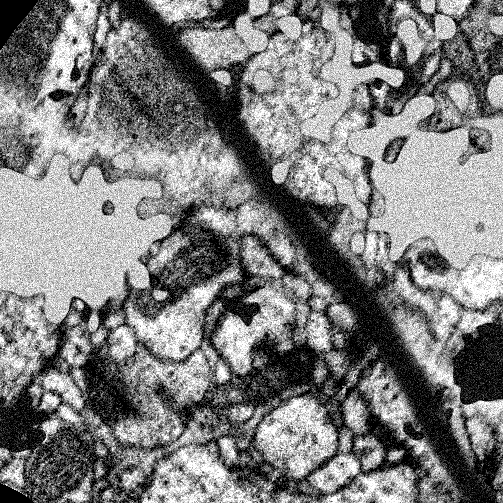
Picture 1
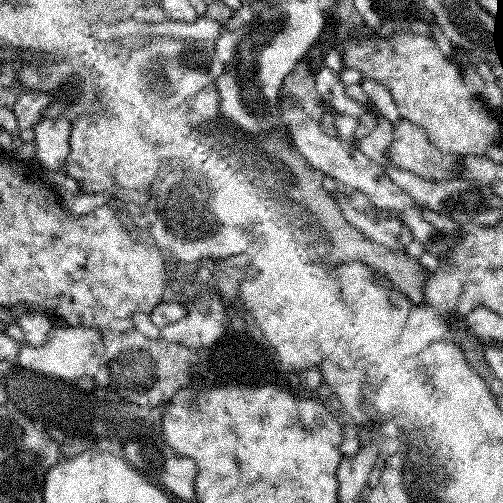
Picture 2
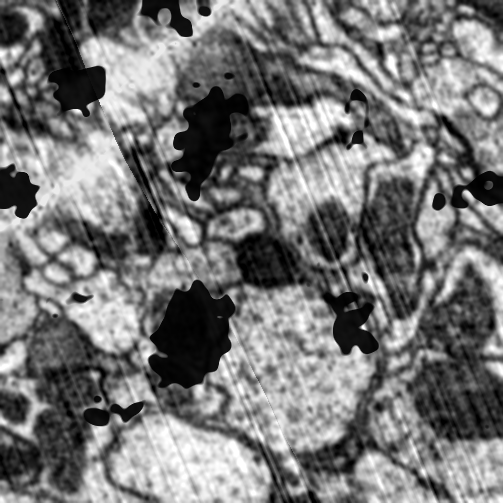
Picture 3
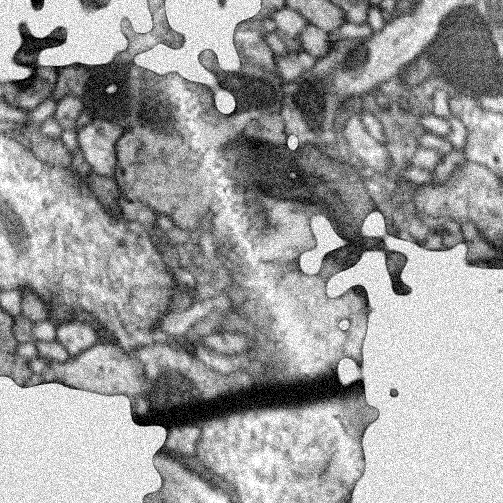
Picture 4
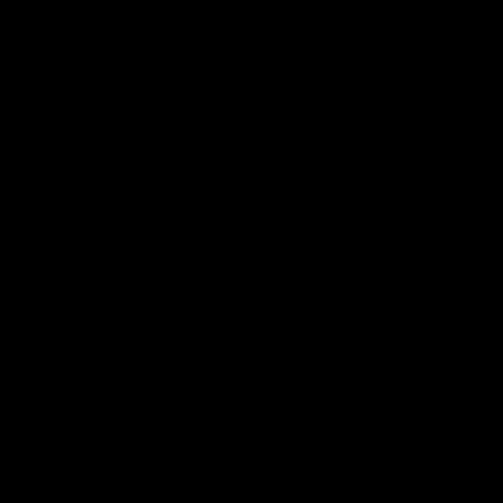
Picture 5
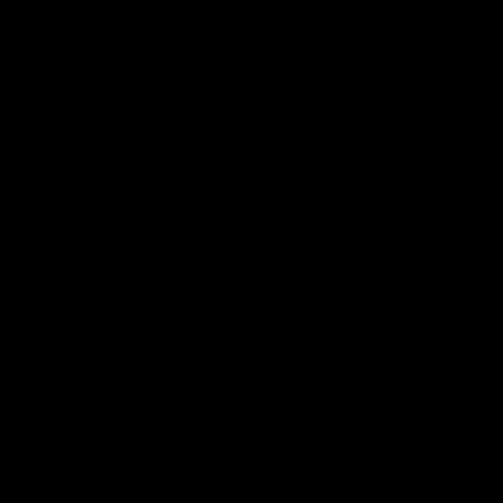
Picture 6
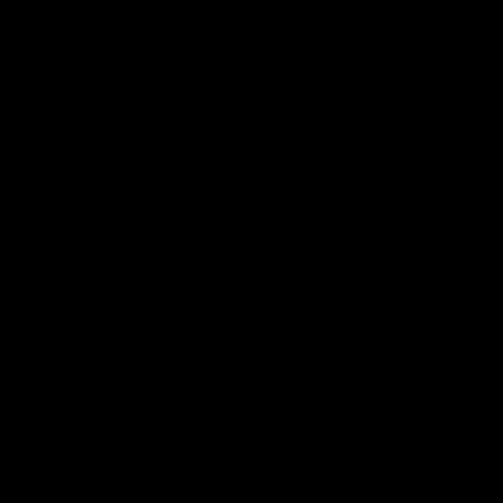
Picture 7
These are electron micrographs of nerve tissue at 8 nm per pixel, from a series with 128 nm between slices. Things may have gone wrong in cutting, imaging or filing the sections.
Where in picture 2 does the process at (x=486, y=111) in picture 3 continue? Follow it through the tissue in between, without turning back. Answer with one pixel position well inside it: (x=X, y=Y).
(x=428, y=90)

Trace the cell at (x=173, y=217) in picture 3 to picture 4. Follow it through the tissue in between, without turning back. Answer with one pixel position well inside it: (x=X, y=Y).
(x=221, y=364)

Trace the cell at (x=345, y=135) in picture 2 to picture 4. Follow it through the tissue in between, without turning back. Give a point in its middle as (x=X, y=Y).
(x=427, y=159)

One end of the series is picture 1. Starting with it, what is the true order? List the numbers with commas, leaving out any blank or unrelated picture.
1, 2, 4, 3

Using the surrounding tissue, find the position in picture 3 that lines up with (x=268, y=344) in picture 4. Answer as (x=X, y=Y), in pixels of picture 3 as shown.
(x=242, y=215)

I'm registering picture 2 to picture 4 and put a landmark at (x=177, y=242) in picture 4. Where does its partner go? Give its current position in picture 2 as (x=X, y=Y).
(x=132, y=221)

